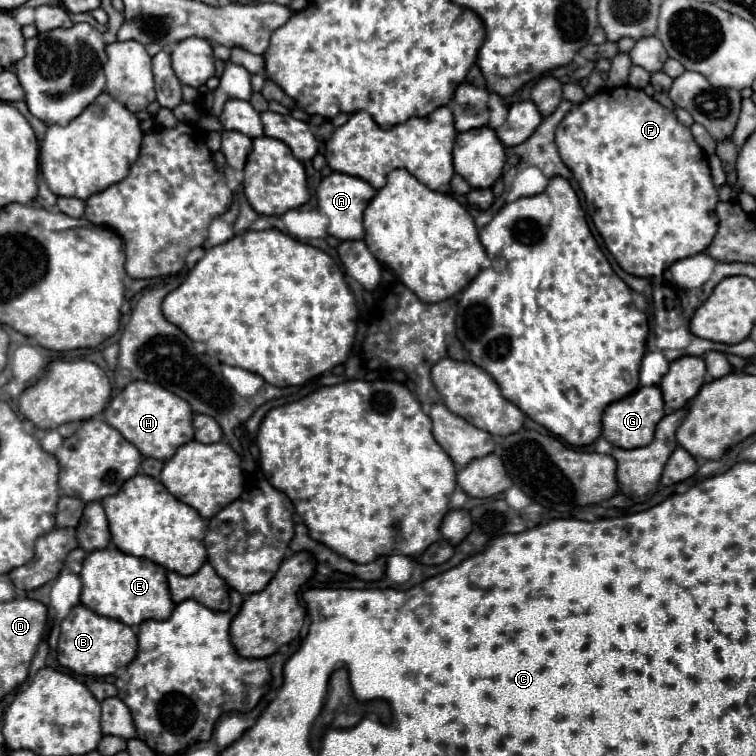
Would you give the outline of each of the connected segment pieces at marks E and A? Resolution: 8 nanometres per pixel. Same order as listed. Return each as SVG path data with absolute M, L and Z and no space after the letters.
M114 546L90 552L82 564L80 580L84 586L80 602L92 612L124 622L126 626L138 626L144 620L164 620L174 610L174 602L168 594L166 570L158 564L154 568L150 560L124 554Z
M332 172L330 176L326 176L320 182L316 196L318 196L318 212L328 218L328 234L338 240L364 240L362 212L374 194L376 194L376 190L372 186L368 186L368 182L364 182L356 176L348 176L348 174L340 174L340 172Z

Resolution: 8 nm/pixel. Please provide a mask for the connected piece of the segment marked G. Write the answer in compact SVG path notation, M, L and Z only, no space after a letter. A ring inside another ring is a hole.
M640 386L636 392L628 394L626 398L612 402L602 418L602 426L604 432L602 436L620 448L640 448L652 442L654 438L654 430L656 424L662 420L664 416L664 400L662 400L662 392L658 386Z

